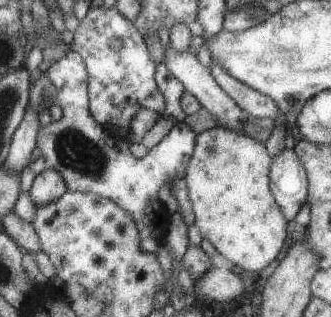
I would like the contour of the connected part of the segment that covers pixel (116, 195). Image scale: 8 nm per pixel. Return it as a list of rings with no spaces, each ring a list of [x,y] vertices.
[[[69,49],[47,70],[49,81],[57,92],[57,104],[62,116],[50,125],[41,128],[36,137],[36,147],[44,158],[45,168],[54,169],[66,183],[67,190],[91,192],[114,201],[134,219],[140,246],[156,255],[157,247],[164,241],[169,223],[169,214],[157,198],[161,185],[171,187],[175,177],[183,178],[189,163],[196,133],[181,116],[161,141],[151,147],[142,158],[135,158],[128,147],[127,136],[105,131],[105,128],[90,116],[88,106],[87,72],[78,53]]]

